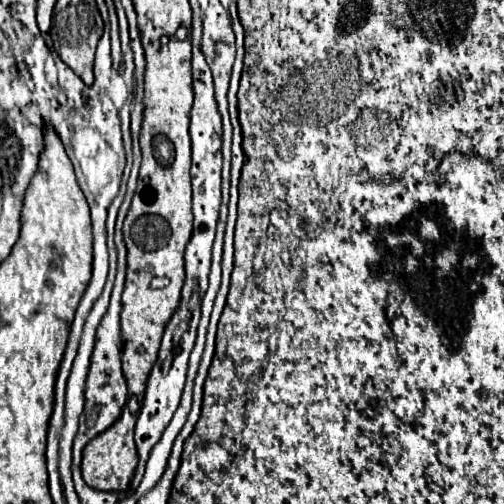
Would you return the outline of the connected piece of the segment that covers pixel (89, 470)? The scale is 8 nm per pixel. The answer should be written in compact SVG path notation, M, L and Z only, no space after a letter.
M109 426L101 434L97 434L93 440L87 442L83 448L83 462L81 472L83 480L95 488L95 490L107 490L107 492L121 492L127 490L133 478L137 466L137 450L133 440L115 440L115 428Z

